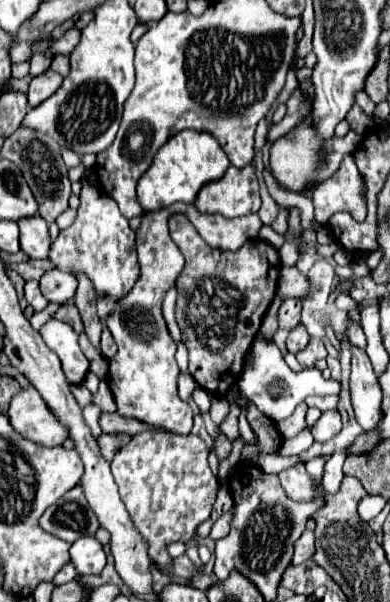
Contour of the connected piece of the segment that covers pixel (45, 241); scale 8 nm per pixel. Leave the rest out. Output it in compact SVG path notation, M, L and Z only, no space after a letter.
M38 214L30 218L20 218L18 226L20 226L20 248L34 260L48 260L52 240L44 218L40 218Z

